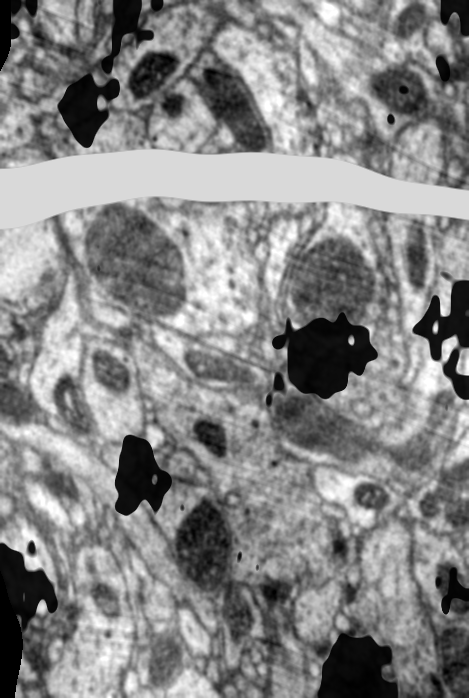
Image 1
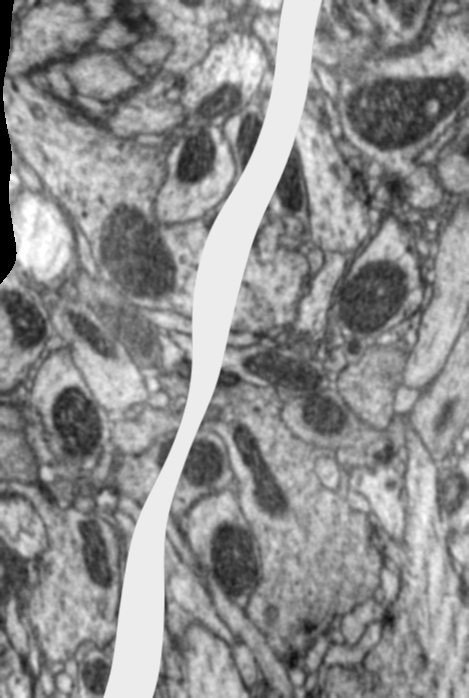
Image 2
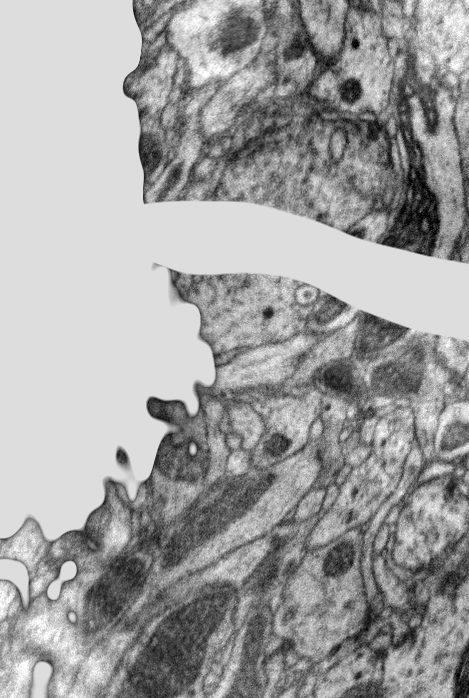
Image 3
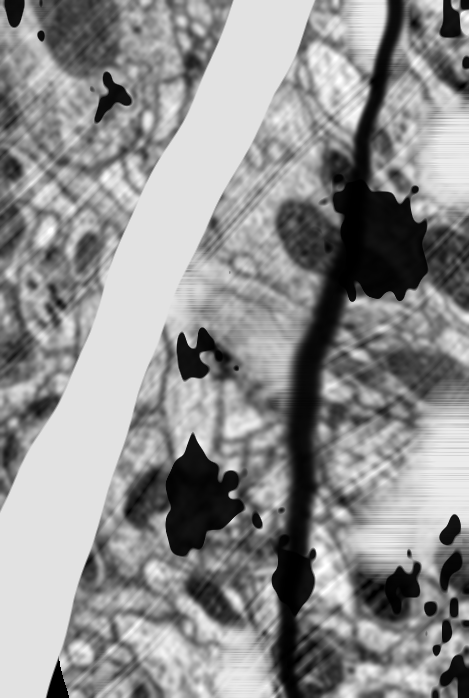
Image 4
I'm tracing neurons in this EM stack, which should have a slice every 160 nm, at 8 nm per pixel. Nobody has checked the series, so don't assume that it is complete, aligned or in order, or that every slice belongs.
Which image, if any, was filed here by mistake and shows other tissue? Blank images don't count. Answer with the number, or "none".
none

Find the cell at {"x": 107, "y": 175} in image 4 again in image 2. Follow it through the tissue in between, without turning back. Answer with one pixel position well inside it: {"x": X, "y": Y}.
{"x": 382, "y": 487}

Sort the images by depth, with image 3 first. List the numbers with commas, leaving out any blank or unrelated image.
3, 1, 2, 4

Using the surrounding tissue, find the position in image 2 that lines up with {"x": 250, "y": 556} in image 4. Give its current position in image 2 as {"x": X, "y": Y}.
{"x": 427, "y": 231}

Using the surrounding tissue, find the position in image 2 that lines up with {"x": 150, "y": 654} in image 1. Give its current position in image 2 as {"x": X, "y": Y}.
{"x": 177, "y": 640}

